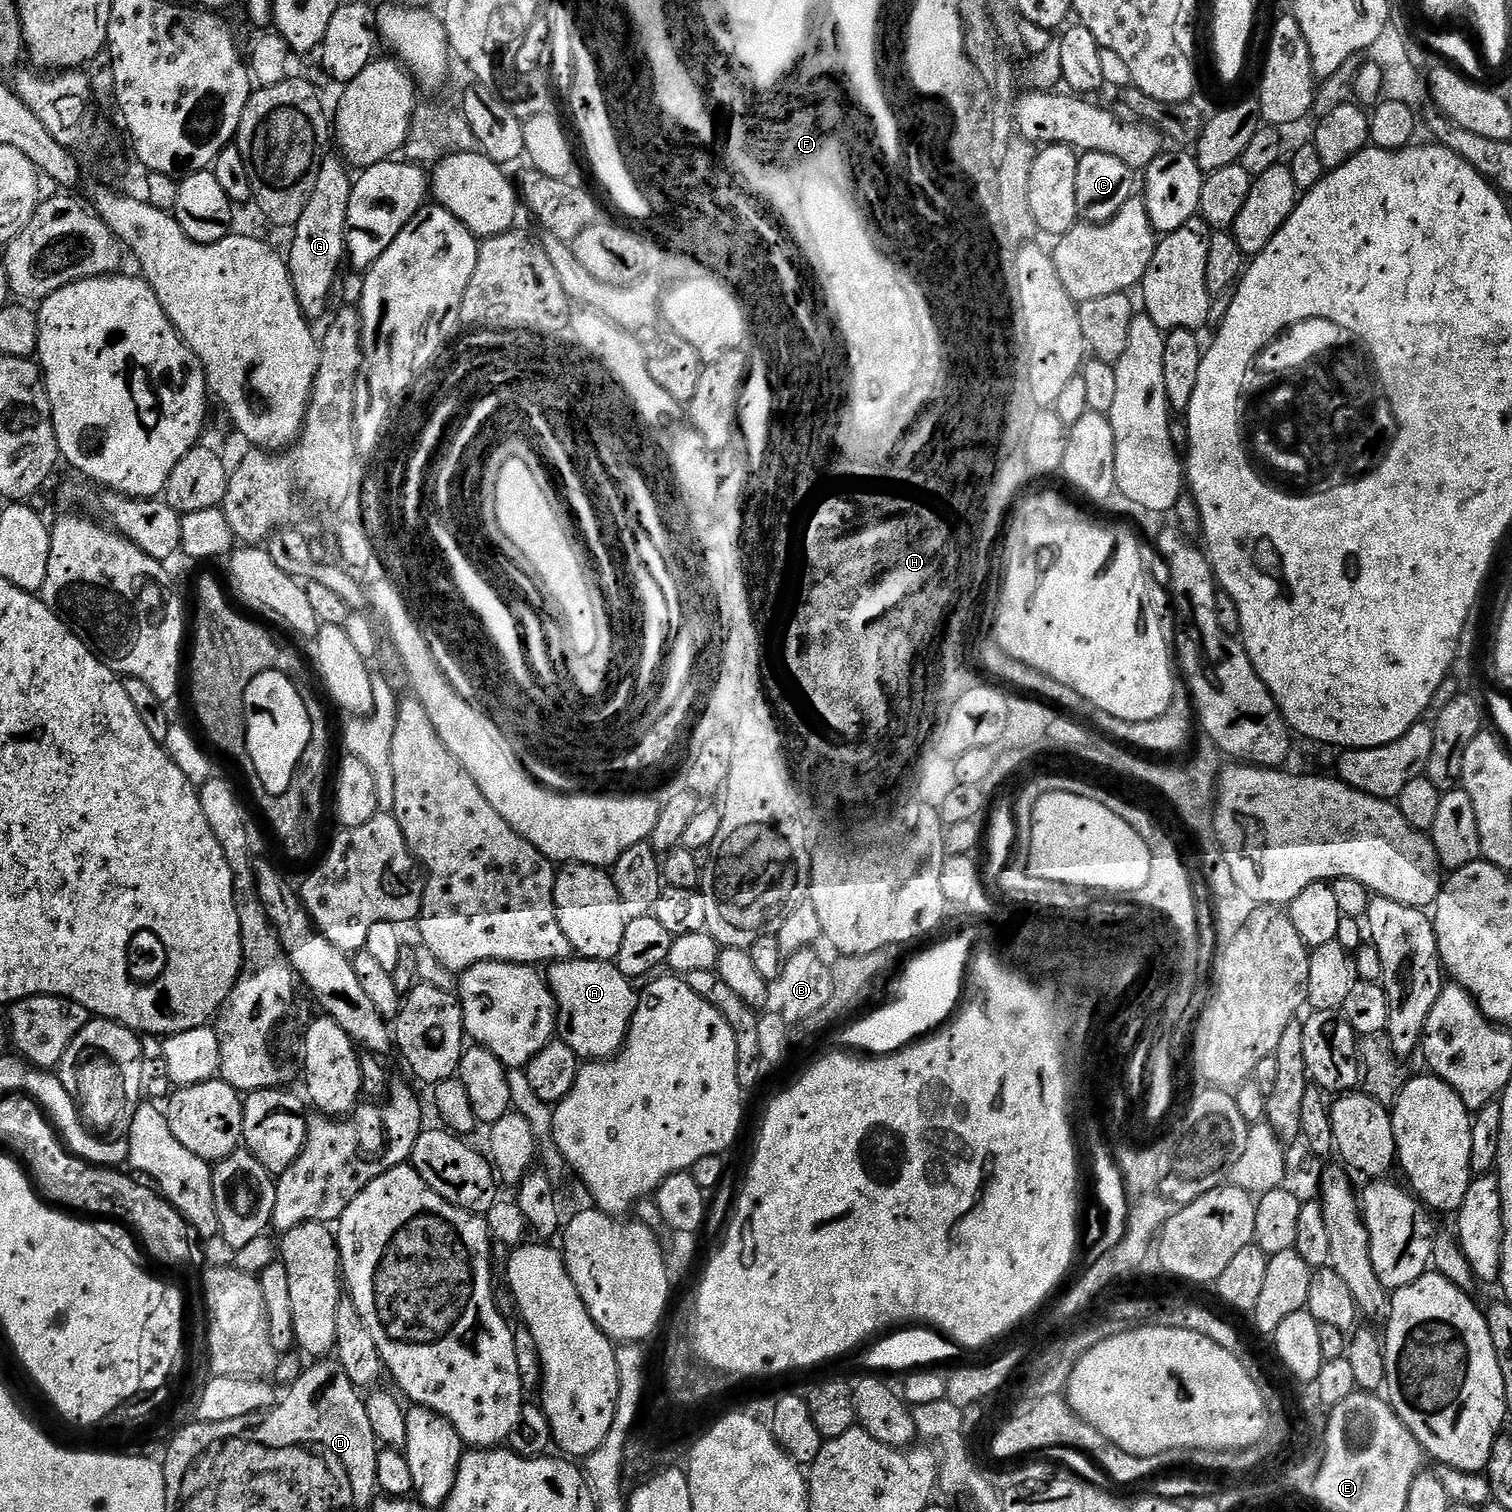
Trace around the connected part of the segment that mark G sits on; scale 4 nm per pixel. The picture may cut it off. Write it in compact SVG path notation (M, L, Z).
M325 155L318 182L314 182L314 191L310 194L310 202L306 202L302 218L298 218L295 228L290 232L292 245L286 251L290 282L294 286L302 314L312 322L316 322L327 310L328 299L332 296L332 283L340 272L340 263L344 264L346 260L344 227L353 181L349 165L339 155Z

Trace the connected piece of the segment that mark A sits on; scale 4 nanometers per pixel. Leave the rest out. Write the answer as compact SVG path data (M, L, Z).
M573 958L571 960L558 960L555 964L547 965L546 979L552 987L552 993L556 999L556 1026L559 1039L574 1050L581 1061L611 1060L621 1048L624 1047L624 1039L632 1025L632 1016L636 1012L638 992L633 981L618 970L615 963L610 960L585 960Z

